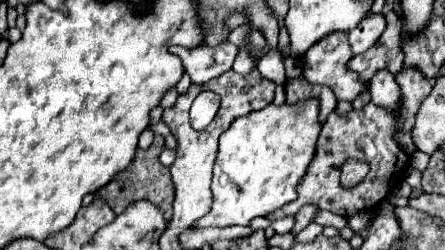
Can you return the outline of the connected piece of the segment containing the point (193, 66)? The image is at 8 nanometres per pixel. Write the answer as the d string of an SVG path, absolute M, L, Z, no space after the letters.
M219 44L215 48L211 46L195 46L195 48L171 46L169 52L181 58L183 68L191 76L193 84L205 84L225 74L227 70L231 70L233 60L239 50L233 44Z

